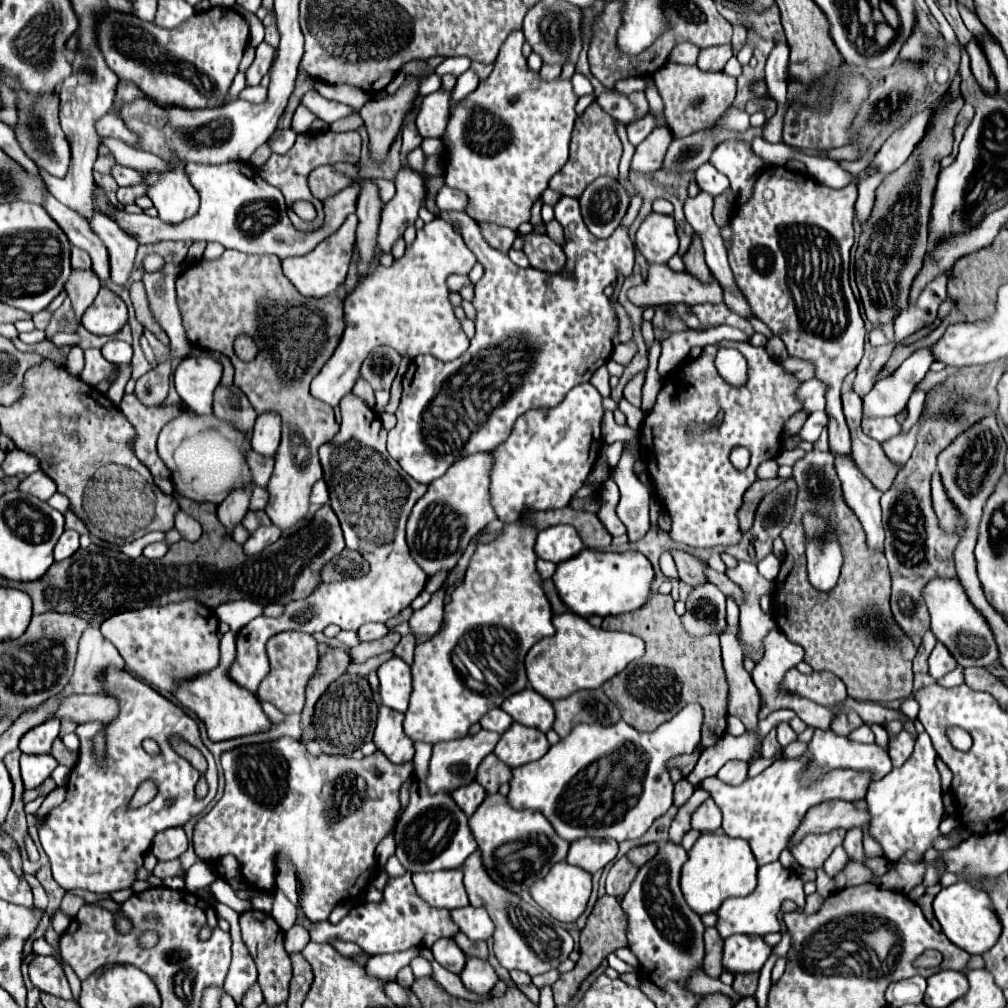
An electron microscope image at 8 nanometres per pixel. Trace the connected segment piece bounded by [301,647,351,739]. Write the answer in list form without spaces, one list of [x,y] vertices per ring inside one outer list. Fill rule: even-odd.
[[[331,647],[327,655],[319,657],[319,667],[317,673],[309,679],[311,685],[307,685],[307,701],[301,713],[301,725],[303,725],[303,739],[315,739],[315,731],[311,727],[311,717],[313,717],[313,707],[317,699],[323,695],[323,691],[333,683],[337,677],[341,677],[349,665],[349,655]]]

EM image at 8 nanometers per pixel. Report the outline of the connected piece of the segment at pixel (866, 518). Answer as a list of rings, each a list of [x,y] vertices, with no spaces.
[[[835,453],[835,471],[839,475],[839,481],[843,485],[843,497],[845,503],[853,509],[853,513],[859,517],[865,535],[867,535],[867,547],[873,553],[883,551],[885,531],[881,525],[881,505],[879,505],[879,489],[859,473],[859,467],[855,465],[853,457],[839,457]]]

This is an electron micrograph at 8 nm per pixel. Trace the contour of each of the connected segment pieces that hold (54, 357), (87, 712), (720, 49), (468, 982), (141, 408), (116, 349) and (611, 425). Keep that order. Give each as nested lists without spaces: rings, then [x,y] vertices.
[[[13,339],[13,343],[17,345],[19,351],[35,351],[35,353],[39,353],[39,355],[43,355],[43,357],[47,357],[47,359],[59,363],[59,365],[65,363],[65,357],[59,357],[57,347],[55,347],[51,341],[47,341],[47,339],[41,341],[41,343],[35,343],[35,345],[27,345],[27,343],[23,343],[21,339]]]
[[[69,695],[59,701],[55,719],[71,719],[75,723],[101,721],[109,723],[117,715],[117,701],[101,695]]]
[[[715,45],[699,51],[697,65],[703,71],[721,71],[731,57],[733,57],[731,45]]]
[[[469,959],[463,973],[459,975],[465,989],[471,989],[471,993],[475,995],[487,995],[493,985],[497,983],[497,975],[493,971],[493,967],[487,961],[481,959]]]
[[[134,393],[123,395],[119,403],[119,411],[127,417],[127,421],[135,427],[135,439],[131,441],[131,449],[137,455],[137,459],[153,473],[161,477],[169,477],[169,469],[159,461],[157,453],[157,435],[165,423],[179,417],[179,413],[185,411],[183,403],[177,405],[157,405],[147,407],[135,397]]]
[[[119,339],[107,341],[107,343],[103,345],[101,353],[103,353],[103,357],[105,357],[107,361],[111,361],[111,363],[115,363],[115,365],[119,365],[119,367],[129,365],[129,363],[131,363],[131,357],[133,357],[131,345],[125,343],[125,341],[119,341]]]
[[[609,410],[604,411],[602,419],[601,432],[604,442],[612,444],[616,441],[627,442],[637,440],[639,432],[631,429],[628,425],[619,425],[613,417],[613,412]]]

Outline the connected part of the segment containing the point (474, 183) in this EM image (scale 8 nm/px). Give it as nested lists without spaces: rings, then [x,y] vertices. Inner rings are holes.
[[[523,31],[511,33],[507,37],[507,41],[501,45],[493,73],[481,81],[479,87],[463,101],[455,103],[447,121],[447,129],[441,137],[447,151],[447,163],[443,161],[445,185],[467,195],[465,213],[477,223],[495,223],[509,229],[517,229],[521,223],[529,221],[533,203],[547,189],[549,179],[567,163],[569,137],[577,117],[577,95],[573,91],[571,79],[555,77],[553,81],[545,81],[537,71],[531,71],[527,57],[521,51],[523,43]]]

